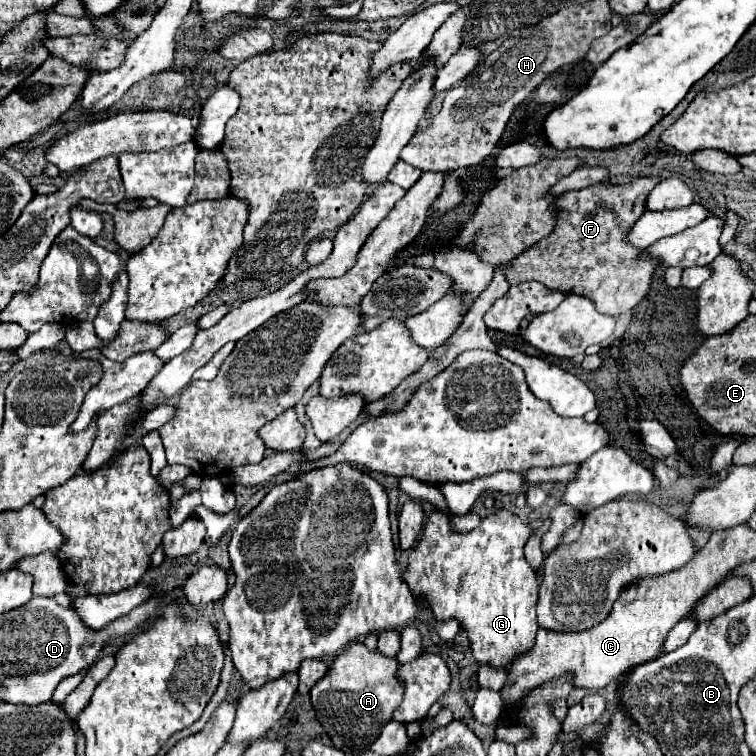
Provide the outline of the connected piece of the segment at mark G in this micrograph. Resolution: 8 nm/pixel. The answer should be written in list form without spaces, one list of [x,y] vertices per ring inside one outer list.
[[[499,509],[495,514],[481,520],[475,530],[467,534],[459,534],[451,528],[447,514],[441,510],[433,510],[423,526],[423,534],[417,546],[409,554],[409,564],[403,572],[403,582],[411,588],[411,592],[423,600],[427,600],[437,620],[457,620],[461,628],[465,628],[471,650],[477,654],[479,664],[489,664],[493,668],[505,668],[517,656],[529,652],[535,646],[537,624],[537,598],[539,598],[539,582],[537,572],[527,564],[523,556],[523,546],[531,538],[533,530],[513,513]]]

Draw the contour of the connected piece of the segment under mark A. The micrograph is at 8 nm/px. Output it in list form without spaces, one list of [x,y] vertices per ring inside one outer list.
[[[351,642],[333,658],[327,674],[311,688],[311,702],[317,712],[317,720],[333,740],[333,746],[343,748],[345,752],[355,752],[377,740],[381,728],[391,720],[393,710],[403,698],[403,686],[395,678],[397,668],[399,662],[395,658],[369,650],[363,642]]]

